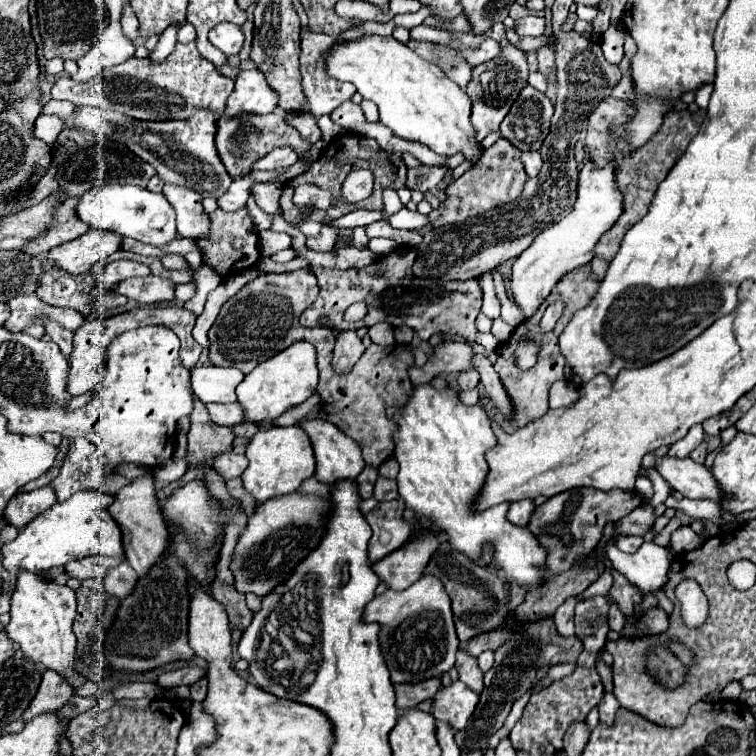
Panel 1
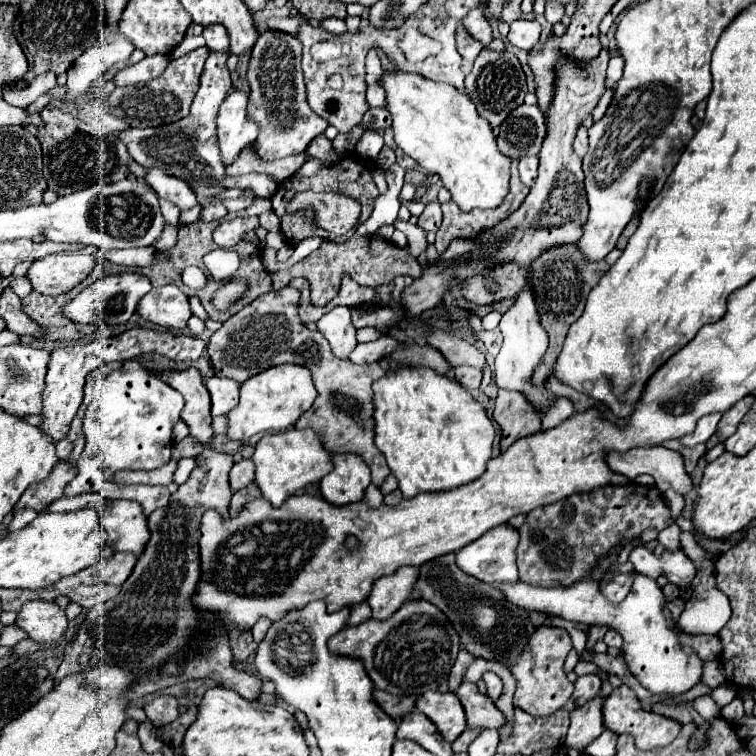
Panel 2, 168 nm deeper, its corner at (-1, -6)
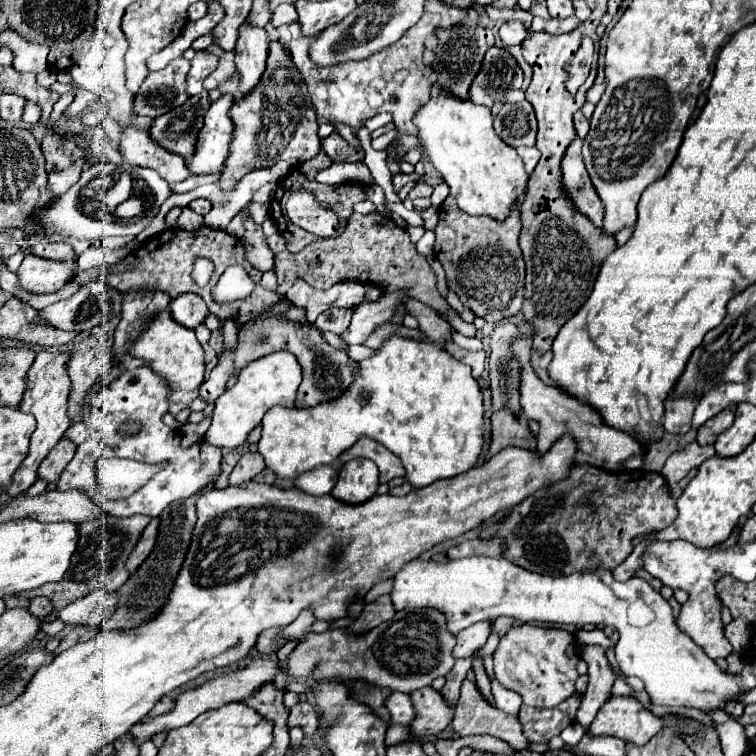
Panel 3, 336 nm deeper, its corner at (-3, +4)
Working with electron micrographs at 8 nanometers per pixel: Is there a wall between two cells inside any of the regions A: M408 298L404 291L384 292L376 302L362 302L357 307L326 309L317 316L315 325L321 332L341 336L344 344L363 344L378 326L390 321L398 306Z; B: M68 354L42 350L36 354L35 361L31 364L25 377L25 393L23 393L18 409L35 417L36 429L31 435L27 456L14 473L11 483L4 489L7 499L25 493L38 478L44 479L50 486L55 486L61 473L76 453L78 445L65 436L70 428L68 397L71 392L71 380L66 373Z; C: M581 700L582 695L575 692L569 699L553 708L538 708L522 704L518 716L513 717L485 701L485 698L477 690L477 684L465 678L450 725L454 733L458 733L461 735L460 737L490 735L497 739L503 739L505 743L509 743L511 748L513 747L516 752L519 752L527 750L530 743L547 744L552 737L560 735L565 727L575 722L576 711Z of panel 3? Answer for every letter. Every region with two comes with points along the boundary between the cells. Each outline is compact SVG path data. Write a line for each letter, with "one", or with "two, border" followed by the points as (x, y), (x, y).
A: two, border (353, 309), (349, 324), (341, 335)
B: two, border (64, 434), (38, 465), (38, 477)
C: two, border (517, 716), (516, 718), (521, 725), (522, 732), (530, 742)

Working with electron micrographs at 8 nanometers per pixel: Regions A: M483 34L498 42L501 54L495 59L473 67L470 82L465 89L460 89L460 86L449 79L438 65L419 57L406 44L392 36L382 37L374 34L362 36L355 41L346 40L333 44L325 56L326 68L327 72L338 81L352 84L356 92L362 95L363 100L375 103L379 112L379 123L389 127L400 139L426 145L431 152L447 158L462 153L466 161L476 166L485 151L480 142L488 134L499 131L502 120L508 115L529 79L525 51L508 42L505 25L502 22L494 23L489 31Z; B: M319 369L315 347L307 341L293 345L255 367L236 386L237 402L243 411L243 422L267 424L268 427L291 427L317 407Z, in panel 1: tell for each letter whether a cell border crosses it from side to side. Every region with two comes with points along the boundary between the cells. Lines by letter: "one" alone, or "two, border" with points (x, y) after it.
A: two, border (465, 89), (465, 93), (471, 101), (470, 121), (476, 130), (476, 137), (481, 141)
B: two, border (316, 391), (303, 402), (289, 408), (267, 424)

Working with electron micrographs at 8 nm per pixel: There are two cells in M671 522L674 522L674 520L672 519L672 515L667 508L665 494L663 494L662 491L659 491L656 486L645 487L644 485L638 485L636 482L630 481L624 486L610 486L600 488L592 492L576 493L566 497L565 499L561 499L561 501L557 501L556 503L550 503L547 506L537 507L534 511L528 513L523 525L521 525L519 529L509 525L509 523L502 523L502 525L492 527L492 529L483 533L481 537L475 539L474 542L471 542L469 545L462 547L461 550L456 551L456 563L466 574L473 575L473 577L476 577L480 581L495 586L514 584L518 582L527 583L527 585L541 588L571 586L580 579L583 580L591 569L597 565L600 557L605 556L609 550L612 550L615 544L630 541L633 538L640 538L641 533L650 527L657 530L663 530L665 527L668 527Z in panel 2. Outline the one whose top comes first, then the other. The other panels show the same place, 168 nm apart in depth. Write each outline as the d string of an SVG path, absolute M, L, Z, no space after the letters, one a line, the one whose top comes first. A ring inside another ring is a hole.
M630 481L624 486L610 486L597 489L592 492L576 493L557 501L556 503L550 503L547 506L537 507L534 511L528 513L528 516L524 520L523 525L519 527L520 540L516 549L516 565L518 567L518 574L520 582L527 583L533 587L549 588L549 587L560 587L560 586L571 586L580 579L583 580L586 575L597 565L601 556L605 556L609 550L619 544L620 542L630 541L633 538L640 538L641 533L648 528L655 528L657 530L663 530L668 527L671 522L674 522L672 515L669 512L665 494L659 491L658 487L645 487L644 485L638 485L636 482Z
M502 523L502 525L492 527L474 542L456 551L456 563L466 574L473 575L487 584L499 586L518 583L520 579L516 565L516 549L519 540L519 530L509 523Z

